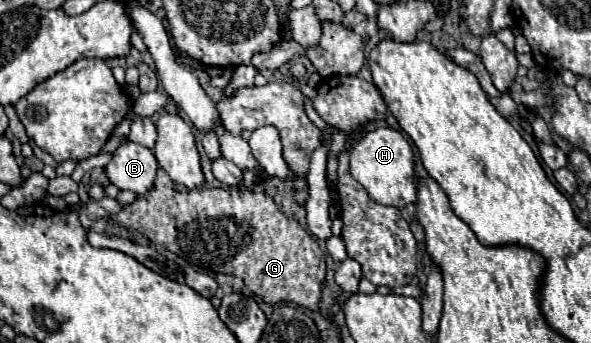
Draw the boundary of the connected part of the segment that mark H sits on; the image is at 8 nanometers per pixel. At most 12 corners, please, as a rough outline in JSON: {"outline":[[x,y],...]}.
{"outline":[[391,127],[367,131],[351,175],[381,205],[417,201],[415,155]]}

